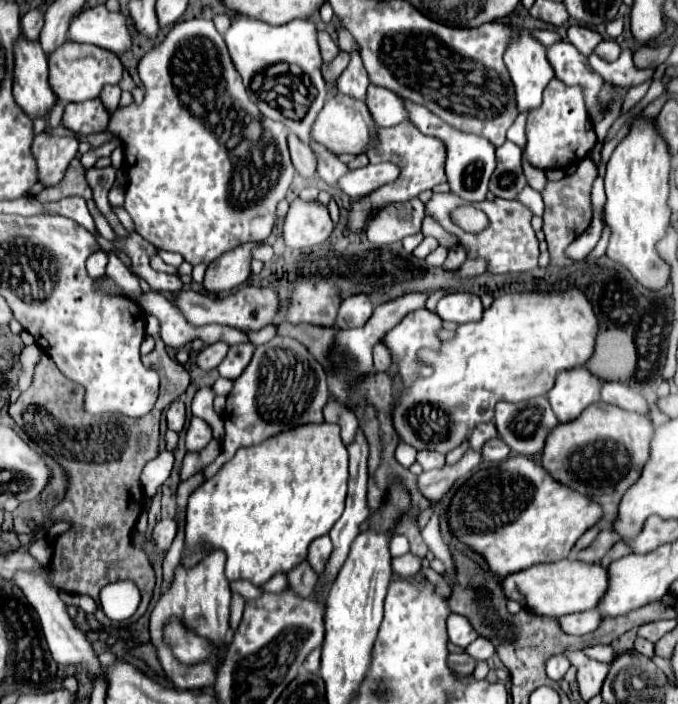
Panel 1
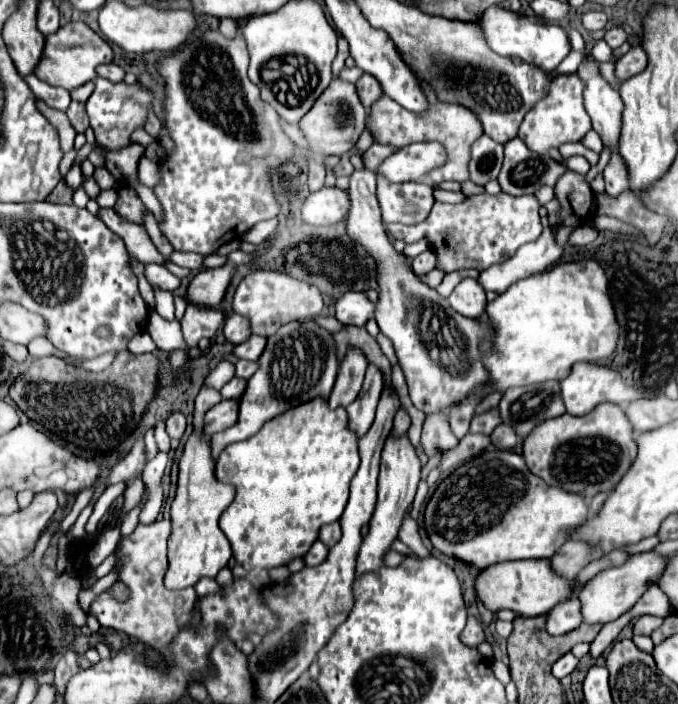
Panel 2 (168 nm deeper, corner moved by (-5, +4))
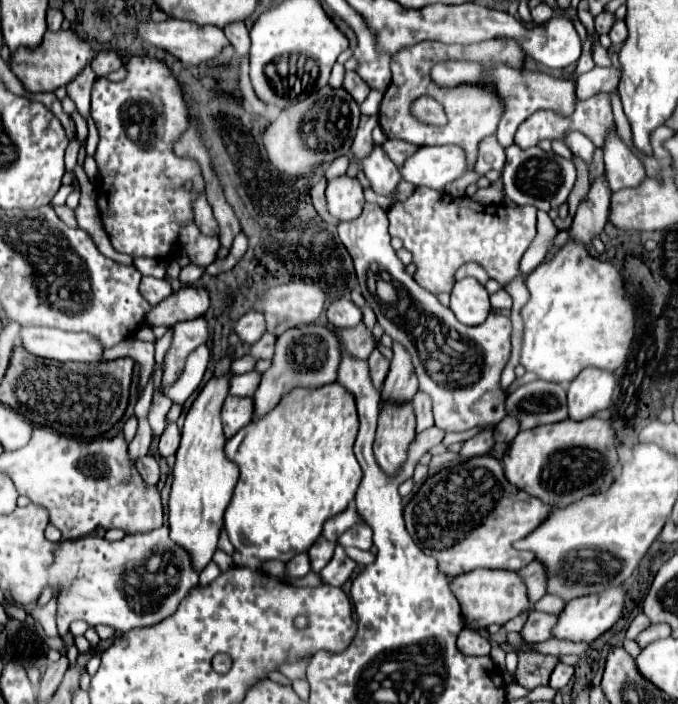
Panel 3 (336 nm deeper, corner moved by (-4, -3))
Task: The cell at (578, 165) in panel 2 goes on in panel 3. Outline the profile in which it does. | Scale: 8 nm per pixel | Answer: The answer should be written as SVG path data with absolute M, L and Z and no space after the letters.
M578 133L568 135L566 145L570 147L570 151L572 151L578 159L582 159L582 161L588 165L588 169L592 167L592 163L594 163L594 161L592 161L592 157L594 157L596 145L594 145L586 135L578 135Z

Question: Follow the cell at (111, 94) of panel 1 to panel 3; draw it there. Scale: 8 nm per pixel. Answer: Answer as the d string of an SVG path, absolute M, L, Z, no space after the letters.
M108 51L108 53L98 53L96 55L96 59L90 63L90 67L92 67L92 71L96 73L96 77L108 77L110 73L114 73L114 71L118 71L120 67L122 67L122 61L120 61L120 57L116 55L116 53L112 53L112 51Z

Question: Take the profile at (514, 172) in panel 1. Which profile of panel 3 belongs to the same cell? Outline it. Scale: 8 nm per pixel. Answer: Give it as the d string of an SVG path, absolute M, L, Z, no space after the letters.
M510 145L506 149L506 165L502 173L502 183L506 197L516 205L534 205L538 209L550 211L558 209L570 195L576 183L576 167L572 161L558 157L556 153L546 153L540 147L530 147L522 151L518 145Z

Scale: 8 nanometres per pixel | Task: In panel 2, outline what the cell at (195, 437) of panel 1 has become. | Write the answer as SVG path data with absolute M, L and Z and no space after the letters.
M237 398L233 400L221 400L219 404L215 404L207 414L205 414L205 434L213 436L221 430L227 430L235 424L239 414L239 402Z

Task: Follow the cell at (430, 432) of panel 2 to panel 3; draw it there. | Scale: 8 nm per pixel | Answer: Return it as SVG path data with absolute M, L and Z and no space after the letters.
M418 391L412 399L412 405L414 405L414 415L416 415L416 433L420 433L424 429L430 429L434 425L430 397L426 393Z

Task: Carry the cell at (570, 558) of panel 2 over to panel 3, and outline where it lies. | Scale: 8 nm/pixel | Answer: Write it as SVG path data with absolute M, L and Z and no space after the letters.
M532 561L528 563L524 569L518 571L526 583L528 583L528 591L530 591L530 603L536 603L538 599L542 599L546 595L546 585L548 585L548 575L546 575L546 567L542 561Z

